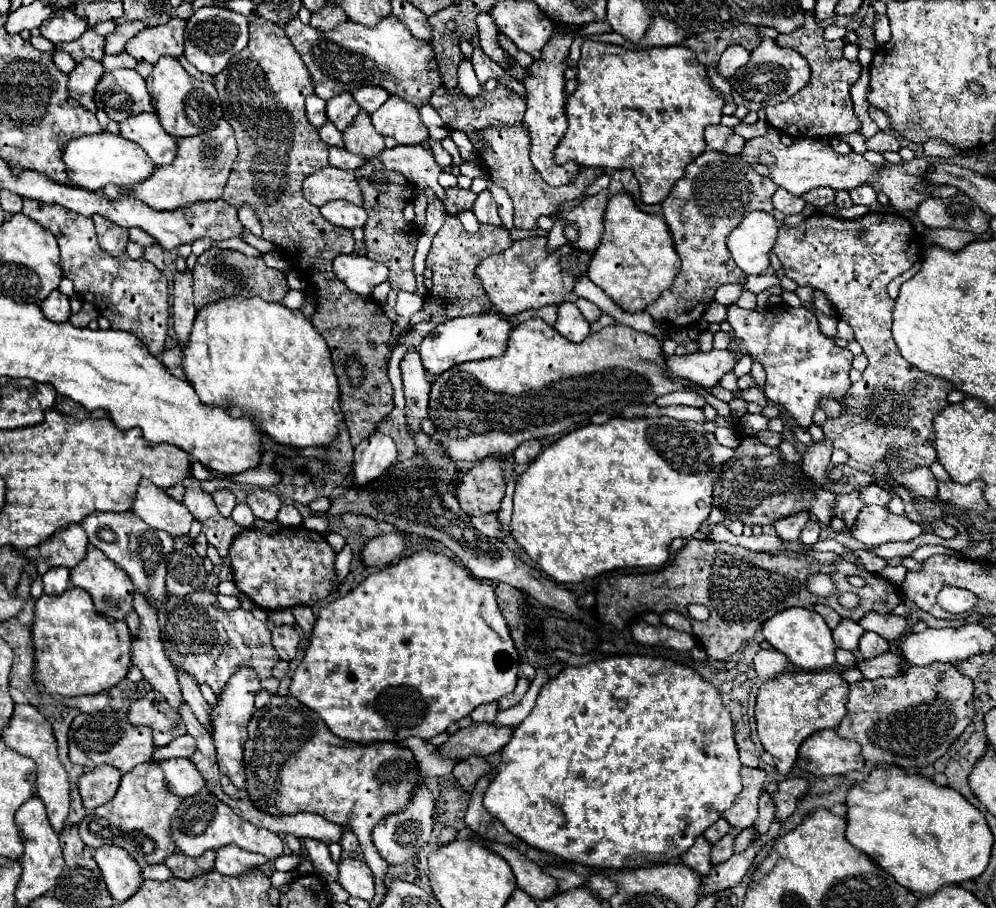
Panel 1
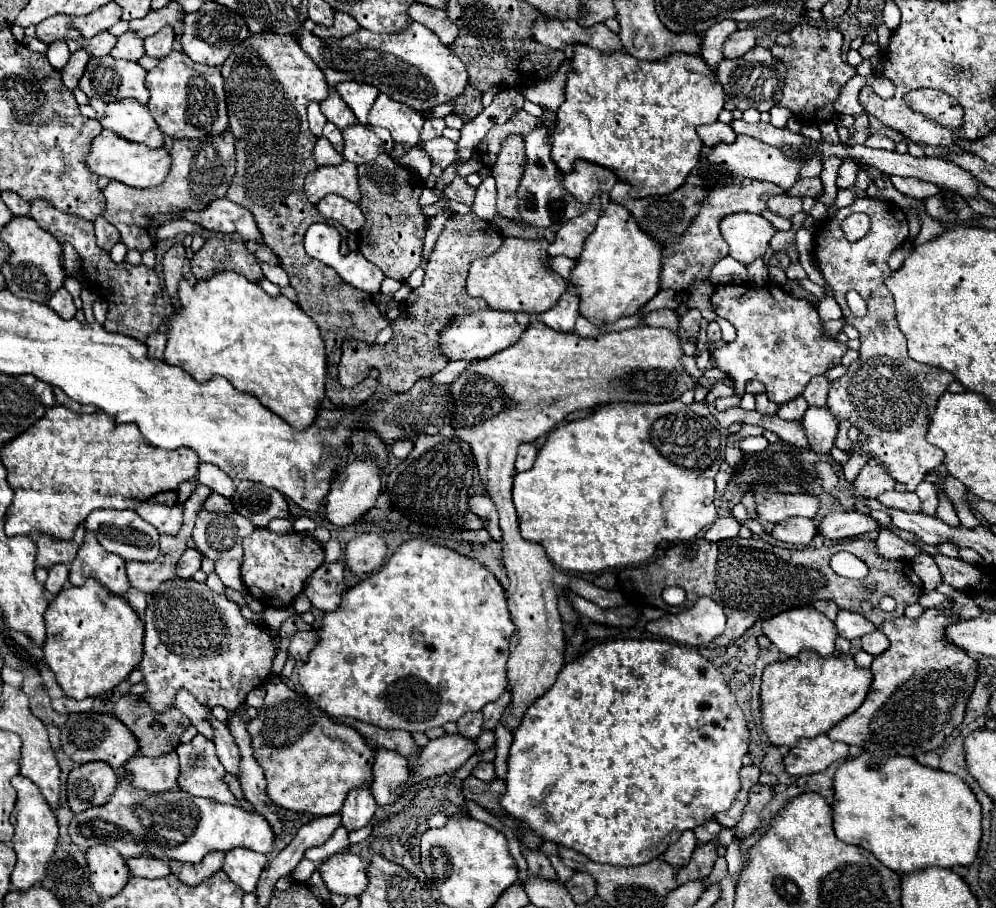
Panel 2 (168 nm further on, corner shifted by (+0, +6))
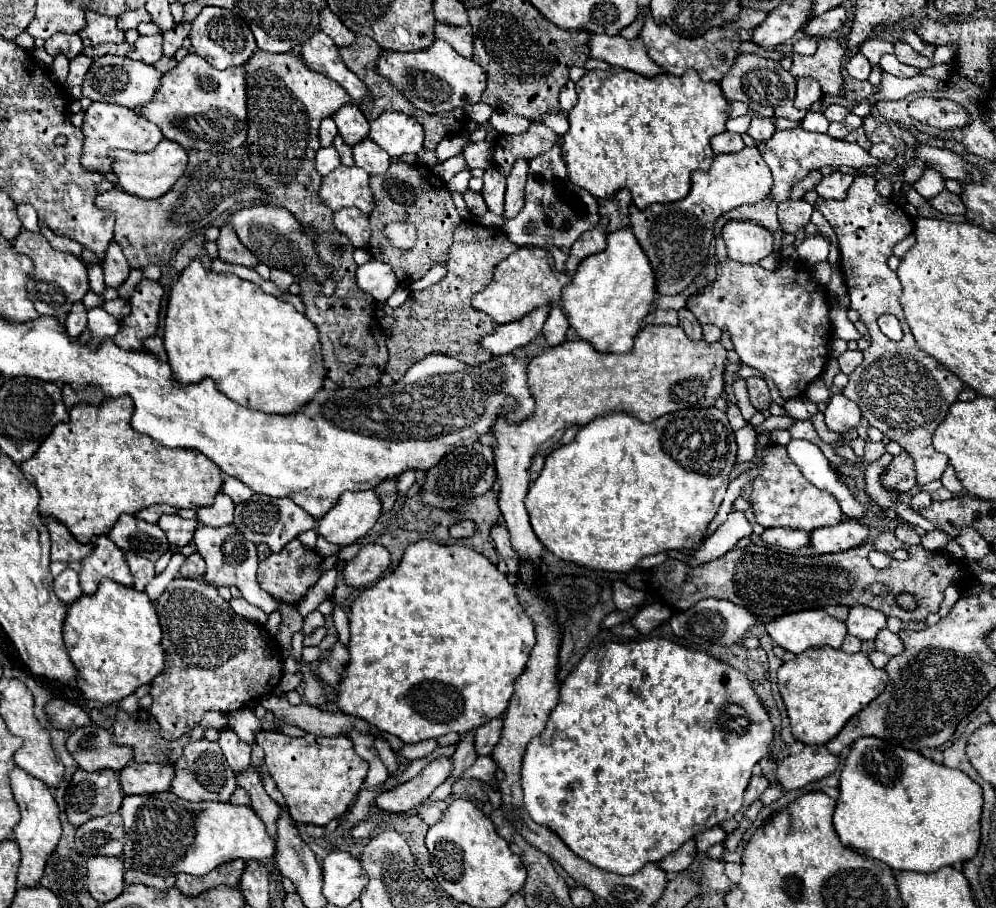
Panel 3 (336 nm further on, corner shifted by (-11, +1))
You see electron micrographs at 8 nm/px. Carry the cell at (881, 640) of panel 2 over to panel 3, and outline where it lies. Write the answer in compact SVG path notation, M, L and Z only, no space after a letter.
M883 628L875 638L875 648L879 652L889 654L889 656L899 656L903 652L903 642L901 642L901 638L897 634L893 634L887 628Z

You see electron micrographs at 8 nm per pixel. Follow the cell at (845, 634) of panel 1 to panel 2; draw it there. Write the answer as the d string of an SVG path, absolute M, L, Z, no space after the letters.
M840 609L838 611L838 617L836 617L836 629L838 629L838 635L844 637L844 639L858 639L866 633L872 633L876 627L860 613L854 613L854 611L846 611L846 609Z

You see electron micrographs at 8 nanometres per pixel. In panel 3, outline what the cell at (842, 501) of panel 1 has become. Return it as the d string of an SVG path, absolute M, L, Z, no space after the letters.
M901 452L891 460L885 474L881 474L881 486L885 490L895 490L897 494L905 494L915 486L915 472L911 470L911 458Z

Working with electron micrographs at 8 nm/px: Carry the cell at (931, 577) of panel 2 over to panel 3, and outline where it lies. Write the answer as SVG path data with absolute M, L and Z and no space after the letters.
M949 584L949 586L945 588L945 598L943 598L943 604L939 606L939 616L945 616L945 614L951 610L951 606L953 606L959 598L961 598L959 588L957 588L955 584Z

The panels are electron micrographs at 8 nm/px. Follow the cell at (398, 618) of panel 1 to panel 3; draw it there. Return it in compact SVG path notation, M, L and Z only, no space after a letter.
M419 540L415 544L409 544L399 566L391 574L387 574L385 578L381 578L379 582L375 582L373 586L369 586L365 592L361 592L355 598L355 602L351 604L351 610L349 610L349 628L351 628L351 638L347 644L349 662L345 664L345 668L339 674L333 706L343 714L351 714L351 716L359 716L359 718L367 720L369 724L401 738L407 744L415 744L415 742L421 742L427 738L439 738L447 732L465 734L469 730L479 728L483 722L501 716L509 706L509 698L513 694L513 680L523 672L529 652L535 646L533 624L527 618L527 614L523 612L523 608L519 606L515 586L511 586L507 582L507 576L501 574L497 570L497 566L491 564L485 556L477 554L475 550L471 550L467 546L457 546L457 544L443 546L433 540Z

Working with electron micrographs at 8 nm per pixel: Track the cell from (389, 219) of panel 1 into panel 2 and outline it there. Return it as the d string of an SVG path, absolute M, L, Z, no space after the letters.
M386 153L374 159L368 165L358 167L362 201L360 209L366 217L364 227L358 233L360 253L378 265L386 277L396 281L404 281L410 277L414 269L422 263L422 241L428 229L428 217L422 213L420 195L424 189L424 181L414 173L398 165Z

